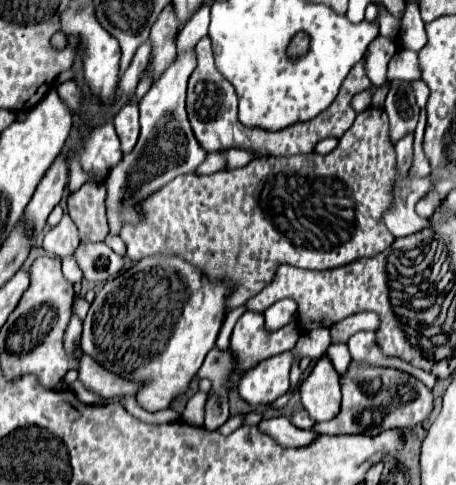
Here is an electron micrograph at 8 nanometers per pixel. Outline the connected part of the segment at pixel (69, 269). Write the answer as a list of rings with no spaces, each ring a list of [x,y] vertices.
[[[65,258],[65,260],[63,260],[63,276],[65,276],[69,282],[79,282],[79,280],[83,278],[83,272],[77,268],[75,258]]]

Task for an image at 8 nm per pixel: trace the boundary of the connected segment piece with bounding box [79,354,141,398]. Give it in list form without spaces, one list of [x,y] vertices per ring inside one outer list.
[[[87,354],[79,360],[79,364],[81,364],[79,366],[79,382],[85,388],[89,388],[91,392],[95,392],[103,398],[113,398],[113,396],[121,396],[121,394],[135,396],[141,388],[141,384],[137,384],[137,382],[121,378],[121,376],[109,372],[107,368],[97,364]]]

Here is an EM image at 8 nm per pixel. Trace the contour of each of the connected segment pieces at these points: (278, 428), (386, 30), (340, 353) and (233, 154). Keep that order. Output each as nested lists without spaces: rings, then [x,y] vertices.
[[[269,418],[269,420],[261,420],[259,428],[263,432],[267,432],[277,444],[283,444],[287,448],[303,448],[307,444],[311,444],[319,434],[315,434],[313,430],[299,430],[291,424],[289,418]]]
[[[383,12],[379,14],[379,34],[385,36],[385,38],[393,38],[395,36],[395,30],[397,30],[397,24],[395,24],[395,16],[391,16],[389,12]]]
[[[339,342],[339,344],[331,344],[329,350],[327,350],[327,358],[331,360],[333,368],[343,374],[347,370],[347,364],[351,362],[351,356],[349,356],[349,350],[347,350],[347,344]]]
[[[231,148],[231,152],[223,152],[227,156],[227,168],[239,168],[249,164],[255,154],[251,150],[239,150],[239,148]]]

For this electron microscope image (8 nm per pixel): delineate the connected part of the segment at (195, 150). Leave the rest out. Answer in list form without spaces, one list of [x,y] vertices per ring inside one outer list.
[[[195,50],[179,52],[171,66],[153,82],[151,90],[139,100],[141,114],[141,134],[135,148],[121,158],[121,162],[107,176],[107,218],[111,234],[121,232],[123,222],[139,222],[135,206],[157,192],[163,184],[179,174],[195,172],[195,168],[205,160],[205,152],[199,148],[185,112],[185,90],[191,72],[197,66]]]

